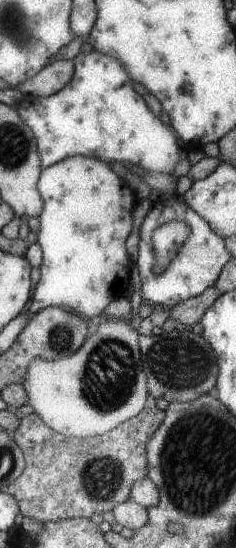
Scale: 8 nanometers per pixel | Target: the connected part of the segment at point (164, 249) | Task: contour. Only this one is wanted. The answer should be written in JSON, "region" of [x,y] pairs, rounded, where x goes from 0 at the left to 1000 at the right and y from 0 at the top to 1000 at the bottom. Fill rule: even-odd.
{"region":[[[699,407],[648,425],[648,462],[657,462],[657,498],[691,498],[725,476],[725,469],[758,458],[758,451],[801,432],[801,414],[784,407]]]}

